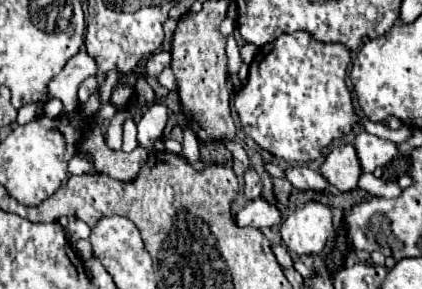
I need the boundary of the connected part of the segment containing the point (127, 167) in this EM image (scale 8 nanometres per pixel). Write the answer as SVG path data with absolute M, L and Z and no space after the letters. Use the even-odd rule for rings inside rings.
M91 123L87 127L87 133L83 135L83 141L79 143L79 155L83 155L83 153L89 155L89 163L97 171L107 173L121 181L135 179L139 173L139 167L149 157L149 151L145 151L141 147L137 147L131 153L109 149L103 141L103 133L97 123Z

